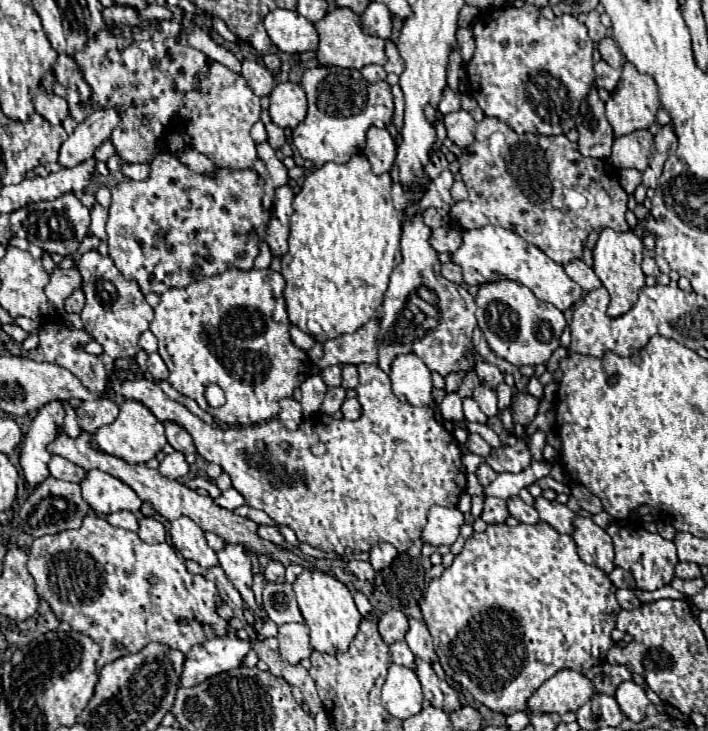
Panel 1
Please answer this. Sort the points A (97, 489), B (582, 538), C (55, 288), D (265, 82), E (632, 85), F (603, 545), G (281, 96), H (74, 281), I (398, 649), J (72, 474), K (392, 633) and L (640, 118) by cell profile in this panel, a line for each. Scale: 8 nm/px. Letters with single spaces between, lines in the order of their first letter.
A
B F
C H
D
E L
G
I
J
K

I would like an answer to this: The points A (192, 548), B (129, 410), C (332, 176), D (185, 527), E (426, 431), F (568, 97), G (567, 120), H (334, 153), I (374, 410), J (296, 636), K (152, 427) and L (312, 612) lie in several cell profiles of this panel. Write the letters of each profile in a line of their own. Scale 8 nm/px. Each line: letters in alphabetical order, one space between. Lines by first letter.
A D
B K
C
E I
F G
H
J
L

